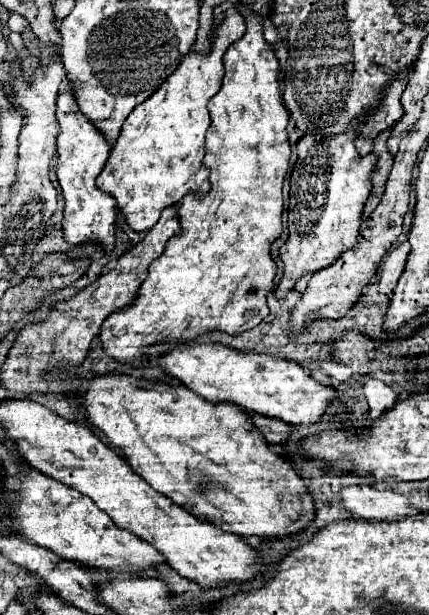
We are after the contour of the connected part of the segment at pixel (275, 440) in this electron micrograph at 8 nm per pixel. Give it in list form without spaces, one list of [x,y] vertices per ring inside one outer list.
[[[253,415],[253,423],[255,427],[261,431],[261,435],[267,439],[267,443],[271,445],[285,445],[289,435],[291,435],[291,427],[279,419],[271,419],[271,417],[263,417],[263,415]]]

